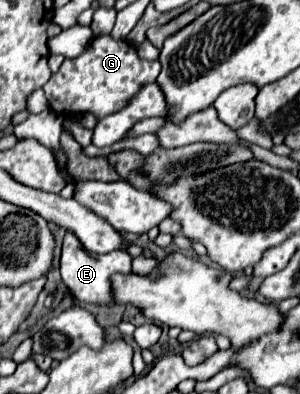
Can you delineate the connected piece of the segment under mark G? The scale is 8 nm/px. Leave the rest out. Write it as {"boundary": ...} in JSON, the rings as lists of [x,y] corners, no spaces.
{"boundary":[[[98,36],[90,48],[78,58],[66,58],[56,74],[44,84],[44,94],[50,108],[58,114],[92,112],[96,118],[104,118],[118,112],[132,100],[132,96],[144,86],[152,84],[160,74],[160,62],[140,60],[136,48],[126,40],[114,40],[112,36]]]}

